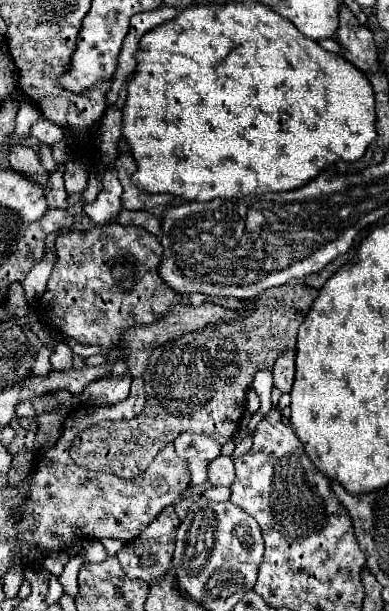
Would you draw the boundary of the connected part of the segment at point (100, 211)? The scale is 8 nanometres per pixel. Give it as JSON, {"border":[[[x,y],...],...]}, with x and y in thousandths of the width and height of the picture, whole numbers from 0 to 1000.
{"border":[[[283,275],[262,291],[265,313],[239,332],[219,332],[219,349],[244,365],[280,365],[311,345],[314,304],[301,290],[301,280]]]}

